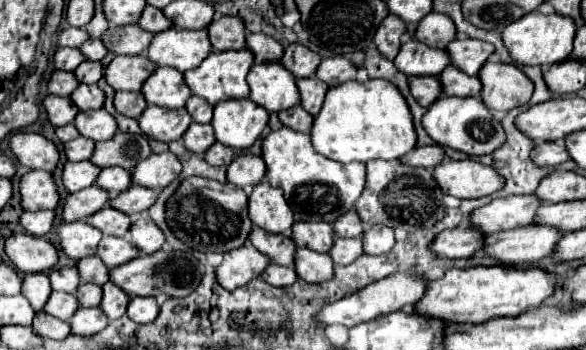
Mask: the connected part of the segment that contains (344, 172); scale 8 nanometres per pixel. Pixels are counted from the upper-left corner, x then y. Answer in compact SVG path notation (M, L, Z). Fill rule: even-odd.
M281 128L263 140L263 160L267 164L267 180L285 192L285 200L295 212L295 220L335 222L341 214L353 210L353 202L365 190L365 164L351 162L349 166L333 162L313 150L309 134Z

